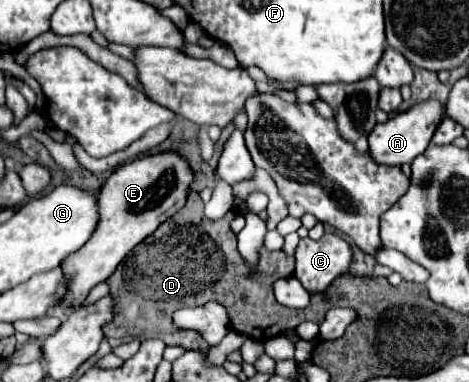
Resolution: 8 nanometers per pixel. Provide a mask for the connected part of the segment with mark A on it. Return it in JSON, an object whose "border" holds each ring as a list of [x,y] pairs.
{"border":[[[427,100],[427,102],[415,104],[407,112],[395,114],[385,124],[377,124],[373,132],[367,136],[371,158],[377,164],[385,164],[385,166],[401,166],[401,164],[413,162],[413,158],[423,154],[425,148],[429,146],[433,130],[437,128],[437,122],[441,122],[443,116],[445,116],[445,108],[435,100]]]}

